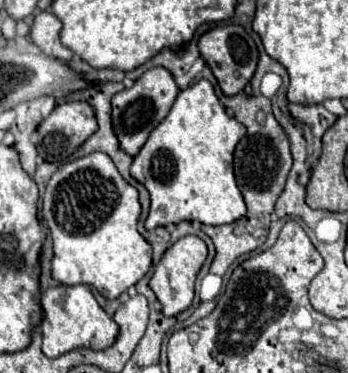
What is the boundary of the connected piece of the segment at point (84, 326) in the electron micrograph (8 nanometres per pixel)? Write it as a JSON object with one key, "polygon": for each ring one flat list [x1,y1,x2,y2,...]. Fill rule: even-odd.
{"polygon":[[87,285,49,287,41,293,39,303,43,309,43,319,39,327,43,333,43,353,47,357,59,357,77,347,105,349,117,337,117,323,99,307]]}

